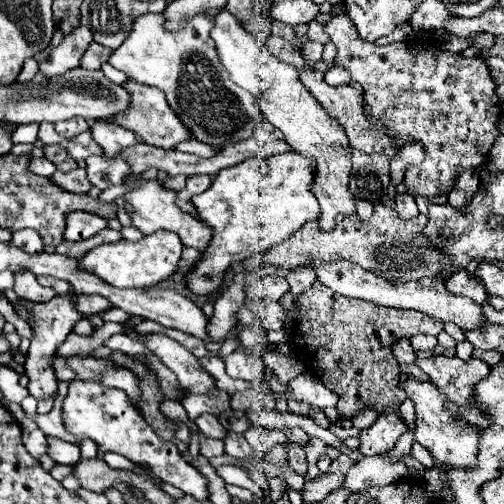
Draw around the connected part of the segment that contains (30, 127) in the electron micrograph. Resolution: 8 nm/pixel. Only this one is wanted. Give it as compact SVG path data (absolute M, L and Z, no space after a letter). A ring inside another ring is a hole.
M36 123L18 125L18 129L14 131L11 137L13 144L32 144L38 139L38 125L36 125Z

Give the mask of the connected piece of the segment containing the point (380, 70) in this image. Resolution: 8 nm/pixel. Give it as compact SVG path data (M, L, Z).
M332 15L332 17L328 19L328 23L324 25L324 31L326 31L326 35L330 37L330 41L336 45L336 61L334 61L336 67L342 67L342 69L350 71L352 81L356 81L356 83L360 83L360 85L364 87L364 107L368 107L366 113L372 113L374 125L376 125L378 129L382 129L384 133L388 133L390 137L402 141L402 143L412 143L412 141L422 143L424 155L426 155L424 161L422 161L420 165L410 165L410 167L406 169L406 177L404 177L404 183L406 183L410 195L436 197L436 195L448 193L448 191L452 189L456 177L458 177L458 169L460 169L460 167L462 167L462 169L480 169L480 167L484 167L484 163L486 163L486 159L488 159L488 151L492 149L492 143L494 143L494 141L498 139L498 135L500 135L500 131L498 131L498 121L500 121L500 115L502 115L502 105L500 104L500 99L496 97L496 91L494 91L494 89L496 89L496 83L492 81L490 69L488 69L488 65L486 65L484 59L480 59L480 57L478 57L478 59L466 59L466 57L460 57L458 53L450 53L450 51L444 51L444 49L440 49L440 47L416 49L416 47L410 47L408 43L390 43L390 45L384 45L384 47L378 47L378 45L374 45L374 43L364 41L364 39L356 33L356 27L352 25L352 21L350 21L348 15Z

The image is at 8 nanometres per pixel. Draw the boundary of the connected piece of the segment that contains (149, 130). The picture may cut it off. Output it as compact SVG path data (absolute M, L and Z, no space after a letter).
M132 79L124 87L132 95L132 105L130 105L130 109L126 113L122 113L118 117L112 117L108 121L130 129L140 141L144 141L148 145L154 145L154 147L162 147L162 149L174 149L180 141L192 139L192 133L188 133L186 125L180 119L176 119L176 113L170 109L168 101L166 101L166 97L164 97L164 93L160 89L136 83Z

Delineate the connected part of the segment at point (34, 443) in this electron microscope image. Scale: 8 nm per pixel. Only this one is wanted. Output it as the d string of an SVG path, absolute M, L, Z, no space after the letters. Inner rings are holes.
M34 429L34 431L24 431L24 437L22 437L28 453L32 453L32 457L40 457L46 453L46 437L40 429Z

